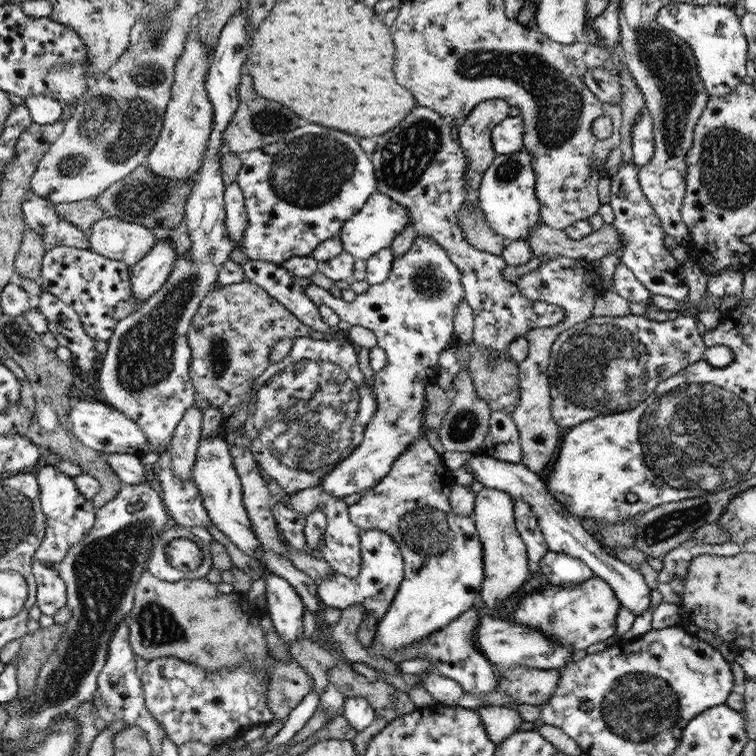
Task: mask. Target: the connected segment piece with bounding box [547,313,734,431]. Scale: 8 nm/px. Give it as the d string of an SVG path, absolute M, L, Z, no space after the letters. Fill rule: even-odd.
M645 315L594 316L567 328L558 335L551 348L548 382L553 421L563 430L600 415L618 414L639 406L665 379L671 378L687 366L707 360L712 366L724 368L733 361L734 352L727 346L707 347L703 341L700 322L693 316L656 322Z

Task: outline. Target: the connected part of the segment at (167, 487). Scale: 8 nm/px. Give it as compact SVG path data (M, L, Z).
M160 467L155 485L162 489L167 512L176 519L178 525L207 527L212 523L202 495L192 480L181 481L168 467Z

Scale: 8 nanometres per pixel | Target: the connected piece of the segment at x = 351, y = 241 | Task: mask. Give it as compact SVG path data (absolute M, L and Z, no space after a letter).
M376 192L368 198L360 210L356 211L356 214L344 222L339 238L346 253L351 254L355 259L367 260L380 250L389 248L394 238L406 230L406 225L410 221L405 206L385 194Z

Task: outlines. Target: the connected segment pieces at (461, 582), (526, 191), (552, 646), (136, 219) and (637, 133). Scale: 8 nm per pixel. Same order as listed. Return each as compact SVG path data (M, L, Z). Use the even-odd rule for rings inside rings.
M426 437L407 446L395 460L389 473L374 488L364 492L359 501L348 507L350 520L362 531L381 530L388 533L400 547L404 559L404 578L392 606L377 622L372 653L390 659L392 653L416 645L432 634L444 630L450 622L474 608L479 601L480 584L484 580L483 548L473 515L455 514L450 508L451 488L456 484L452 471L442 462L441 454L432 448Z
M525 149L510 154L496 154L480 183L479 208L490 229L507 242L528 242L530 233L542 223L531 160Z
M484 616L478 620L478 628L475 629L474 639L476 647L480 653L488 659L495 670L506 670L507 668L516 668L525 666L526 668L535 668L547 673L550 669L560 669L569 663L574 651L556 645L554 641L546 639L544 634L537 630L530 629L522 624L511 621L502 621L490 616Z
M146 162L123 181L109 186L96 198L101 212L105 210L108 216L116 217L124 222L144 225L148 229L161 226L164 229L174 229L183 221L187 201L193 192L194 179L182 179L182 182L166 180L152 174Z
M648 111L642 112L632 128L632 160L636 167L646 166L654 155L654 130L652 116Z

